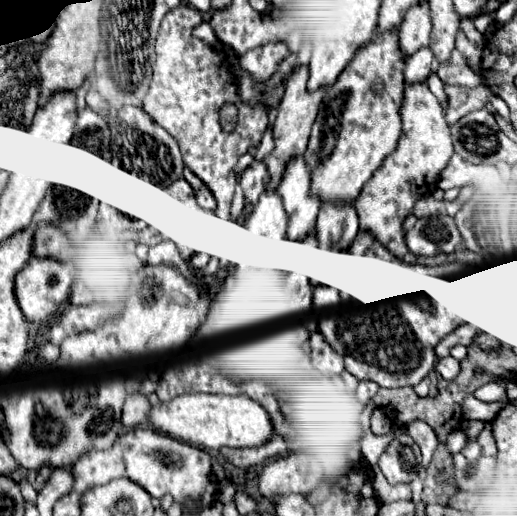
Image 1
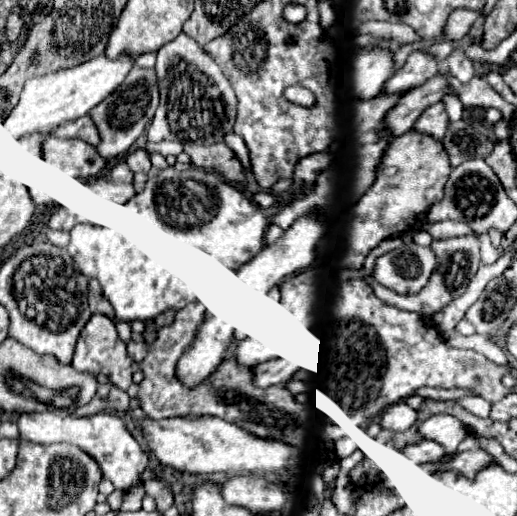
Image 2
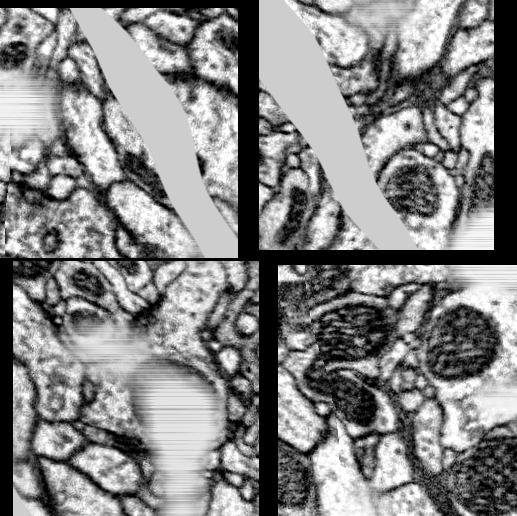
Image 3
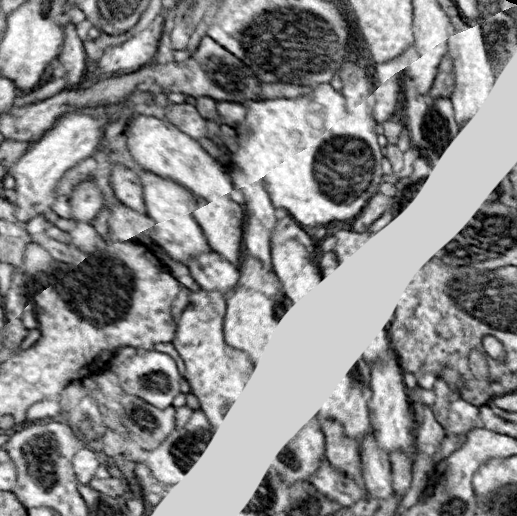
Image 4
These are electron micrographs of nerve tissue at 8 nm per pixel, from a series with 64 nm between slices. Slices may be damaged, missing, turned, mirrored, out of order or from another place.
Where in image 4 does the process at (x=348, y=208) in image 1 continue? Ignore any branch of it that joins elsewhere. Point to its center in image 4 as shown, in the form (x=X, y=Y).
(x=213, y=272)

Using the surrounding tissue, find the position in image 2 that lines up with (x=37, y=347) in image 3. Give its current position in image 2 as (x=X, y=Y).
(x=365, y=221)

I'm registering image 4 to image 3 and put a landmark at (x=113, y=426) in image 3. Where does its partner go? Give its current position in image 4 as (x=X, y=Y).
(x=165, y=278)

